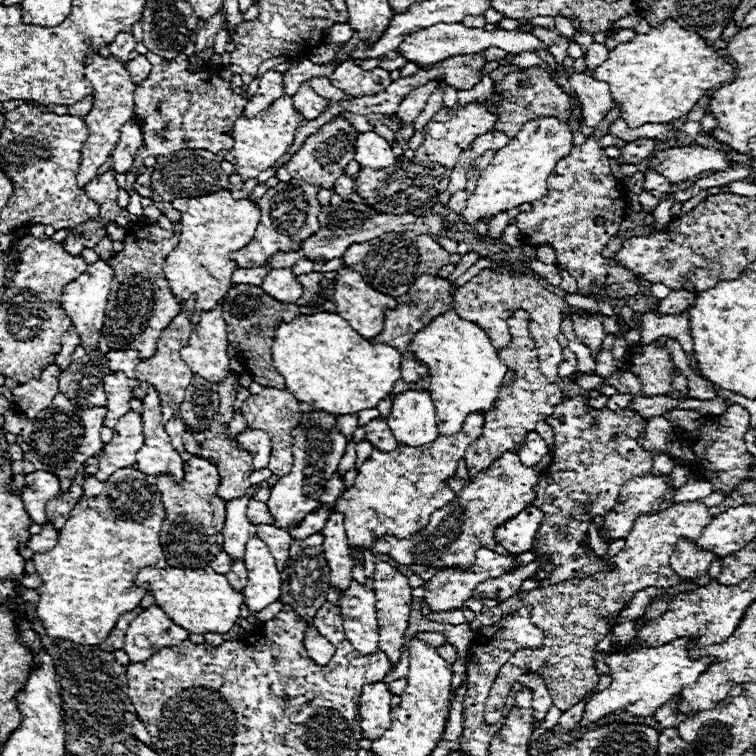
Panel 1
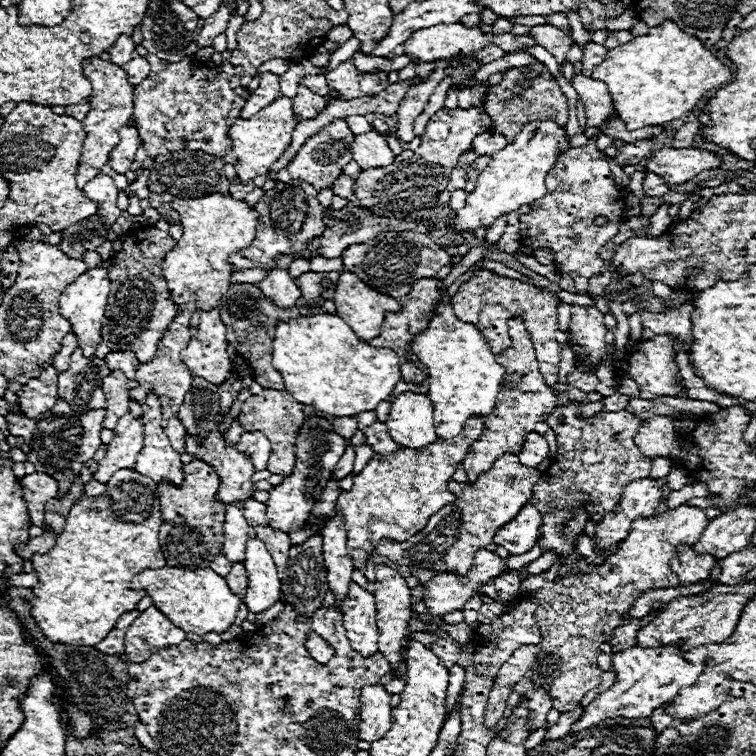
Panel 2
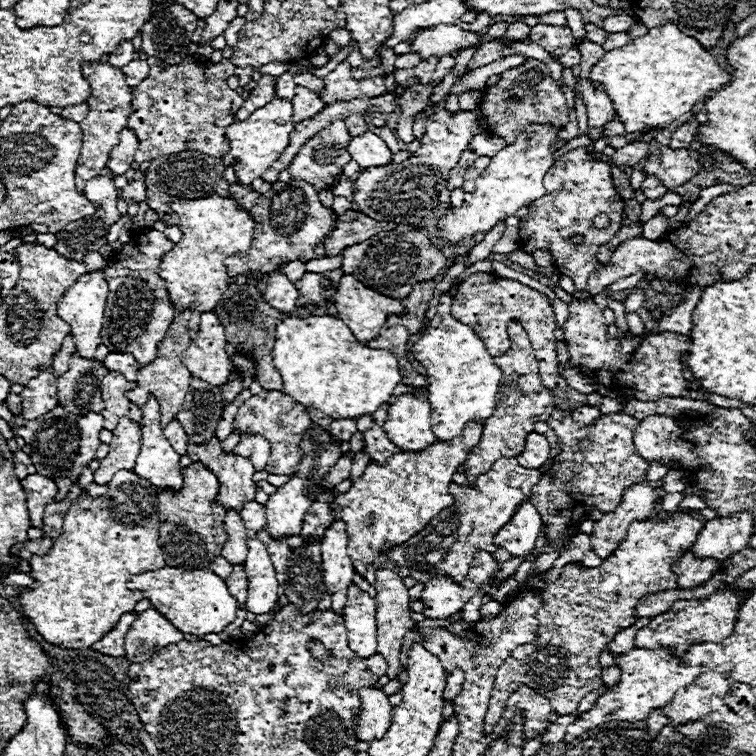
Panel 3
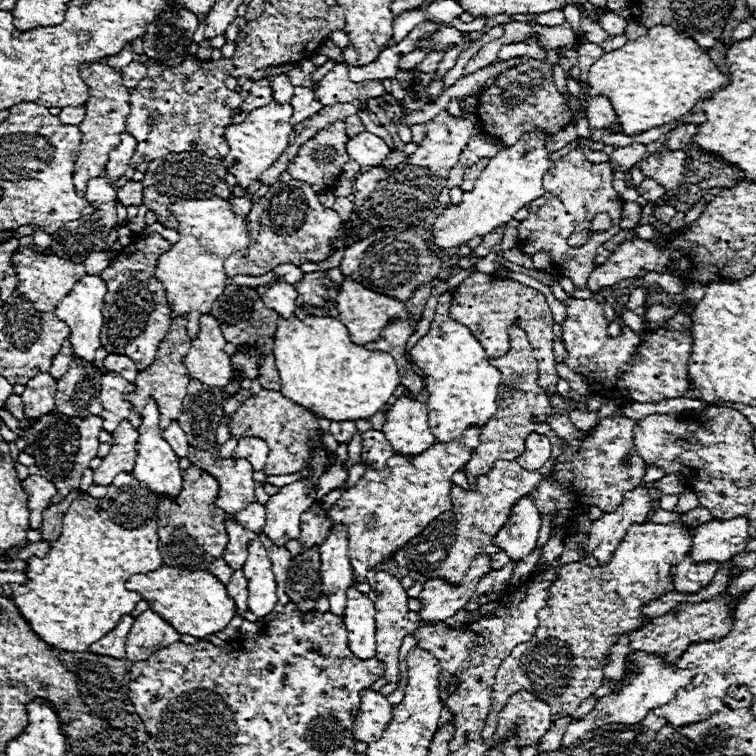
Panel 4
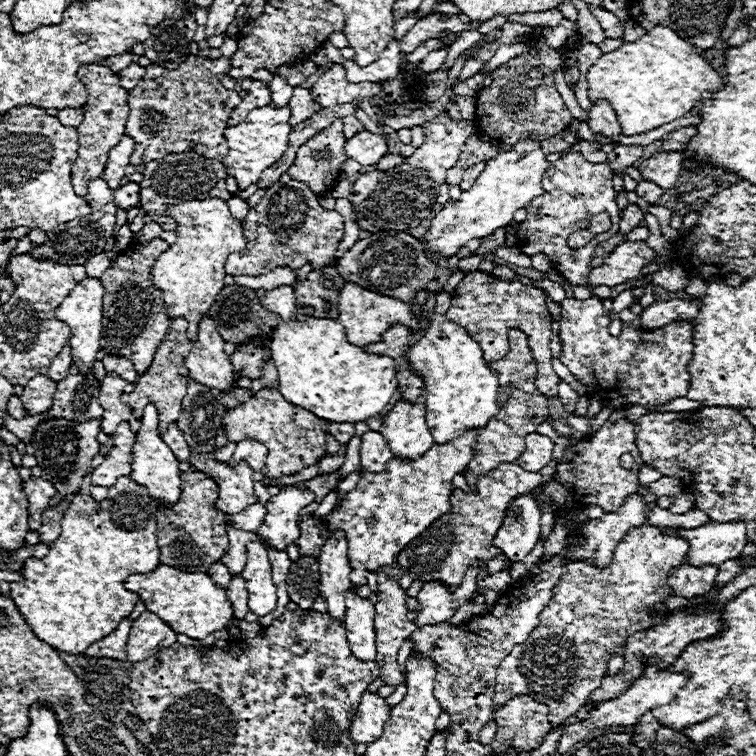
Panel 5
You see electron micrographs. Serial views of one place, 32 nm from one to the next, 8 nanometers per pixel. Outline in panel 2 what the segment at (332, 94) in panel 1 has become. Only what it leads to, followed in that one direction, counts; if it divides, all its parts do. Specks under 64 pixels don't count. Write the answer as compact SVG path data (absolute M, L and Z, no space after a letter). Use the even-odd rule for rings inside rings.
M304 76L304 78L298 80L298 84L306 86L306 88L312 88L312 92L318 92L320 96L328 94L328 84L326 84L324 76Z

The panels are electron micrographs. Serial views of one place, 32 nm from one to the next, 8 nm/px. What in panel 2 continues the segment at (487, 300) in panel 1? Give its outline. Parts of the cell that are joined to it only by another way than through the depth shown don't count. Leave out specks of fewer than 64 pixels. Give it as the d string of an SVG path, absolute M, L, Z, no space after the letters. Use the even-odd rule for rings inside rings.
M480 270L476 272L468 282L464 282L458 292L452 296L452 310L454 316L462 322L474 324L482 336L486 338L490 352L500 354L510 346L508 338L508 320L520 316L524 320L524 326L530 334L530 340L534 342L534 348L538 352L538 362L540 362L540 374L544 376L546 386L554 388L558 382L558 364L560 364L560 348L554 338L558 330L558 314L556 314L556 304L558 298L550 296L548 292L534 288L530 284L524 284L520 280L512 278L502 278L490 270Z

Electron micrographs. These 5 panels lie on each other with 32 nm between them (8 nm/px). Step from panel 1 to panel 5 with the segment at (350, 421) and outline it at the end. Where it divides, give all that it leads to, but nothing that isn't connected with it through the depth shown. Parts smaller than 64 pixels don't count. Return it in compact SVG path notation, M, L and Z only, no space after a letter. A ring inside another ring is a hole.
M332 422L328 426L328 434L332 434L336 442L346 444L354 436L354 424L336 424L336 422Z

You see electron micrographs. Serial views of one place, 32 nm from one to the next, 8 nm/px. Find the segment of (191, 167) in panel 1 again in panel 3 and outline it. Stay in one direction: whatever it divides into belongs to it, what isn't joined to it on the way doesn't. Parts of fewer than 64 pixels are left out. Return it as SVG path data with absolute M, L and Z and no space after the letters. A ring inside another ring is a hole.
M186 150L170 156L160 156L150 162L146 170L146 204L160 216L160 220L168 226L178 226L178 216L170 210L174 200L184 198L206 198L212 194L230 196L228 182L224 180L224 164L214 156L206 156L202 152Z

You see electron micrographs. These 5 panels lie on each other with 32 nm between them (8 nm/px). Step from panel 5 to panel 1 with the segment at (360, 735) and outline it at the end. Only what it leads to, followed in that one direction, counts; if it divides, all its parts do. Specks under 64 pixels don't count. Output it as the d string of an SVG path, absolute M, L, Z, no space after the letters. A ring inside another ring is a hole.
M384 682L366 684L362 688L360 708L358 708L362 738L378 740L378 736L382 736L386 728L390 728L390 722L392 722L390 698L392 698L392 692Z

